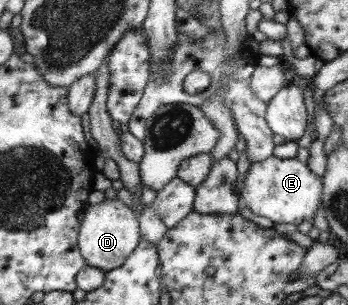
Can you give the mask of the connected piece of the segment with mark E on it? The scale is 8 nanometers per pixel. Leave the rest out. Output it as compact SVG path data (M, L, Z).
M270 157L264 161L252 163L244 175L240 186L236 187L243 206L258 217L266 217L272 223L293 223L312 221L318 203L322 199L322 179L310 172L304 164L293 159Z

